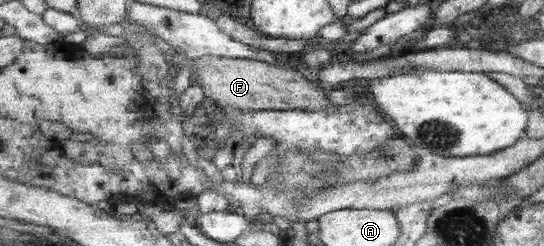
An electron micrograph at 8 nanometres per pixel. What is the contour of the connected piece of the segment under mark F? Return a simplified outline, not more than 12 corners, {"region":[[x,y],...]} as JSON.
{"region":[[199,58],[193,78],[222,109],[334,105],[302,70]]}

